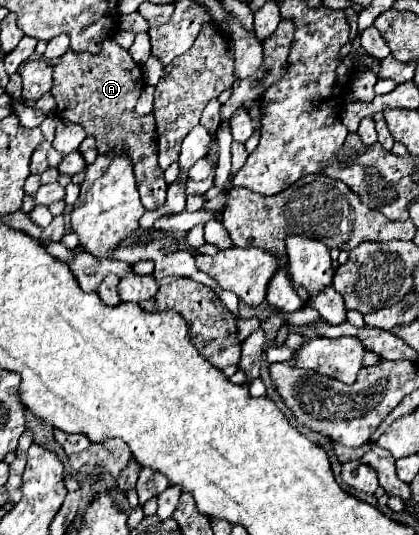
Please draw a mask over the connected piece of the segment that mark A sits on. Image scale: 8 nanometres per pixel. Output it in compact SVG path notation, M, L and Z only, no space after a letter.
M111 34L105 36L105 40L101 42L99 54L75 52L69 48L59 60L61 62L53 66L53 88L51 88L51 94L57 102L55 114L61 120L69 120L83 126L87 136L93 136L97 140L99 152L119 148L125 142L133 162L137 190L141 194L143 206L147 210L159 208L165 202L167 182L163 178L163 170L157 164L155 120L151 114L137 116L133 110L139 92L145 86L141 66L133 62L129 52L123 50Z

